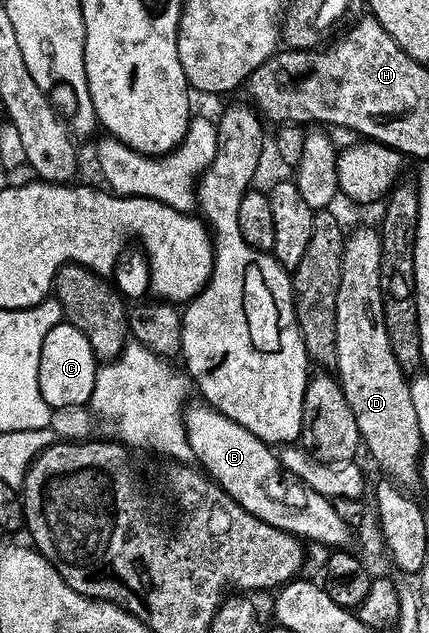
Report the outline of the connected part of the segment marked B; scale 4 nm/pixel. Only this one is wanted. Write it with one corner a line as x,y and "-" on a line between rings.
197,401
192,408
183,412
184,431
188,434
188,446
193,456
200,458
203,470
215,479
216,484
228,494
246,513
274,525
297,537
318,539
329,548
340,549
350,534
350,528
338,517
333,500
322,493
314,493
294,473
280,463
280,456
263,439
250,433
233,419
227,419
222,412

